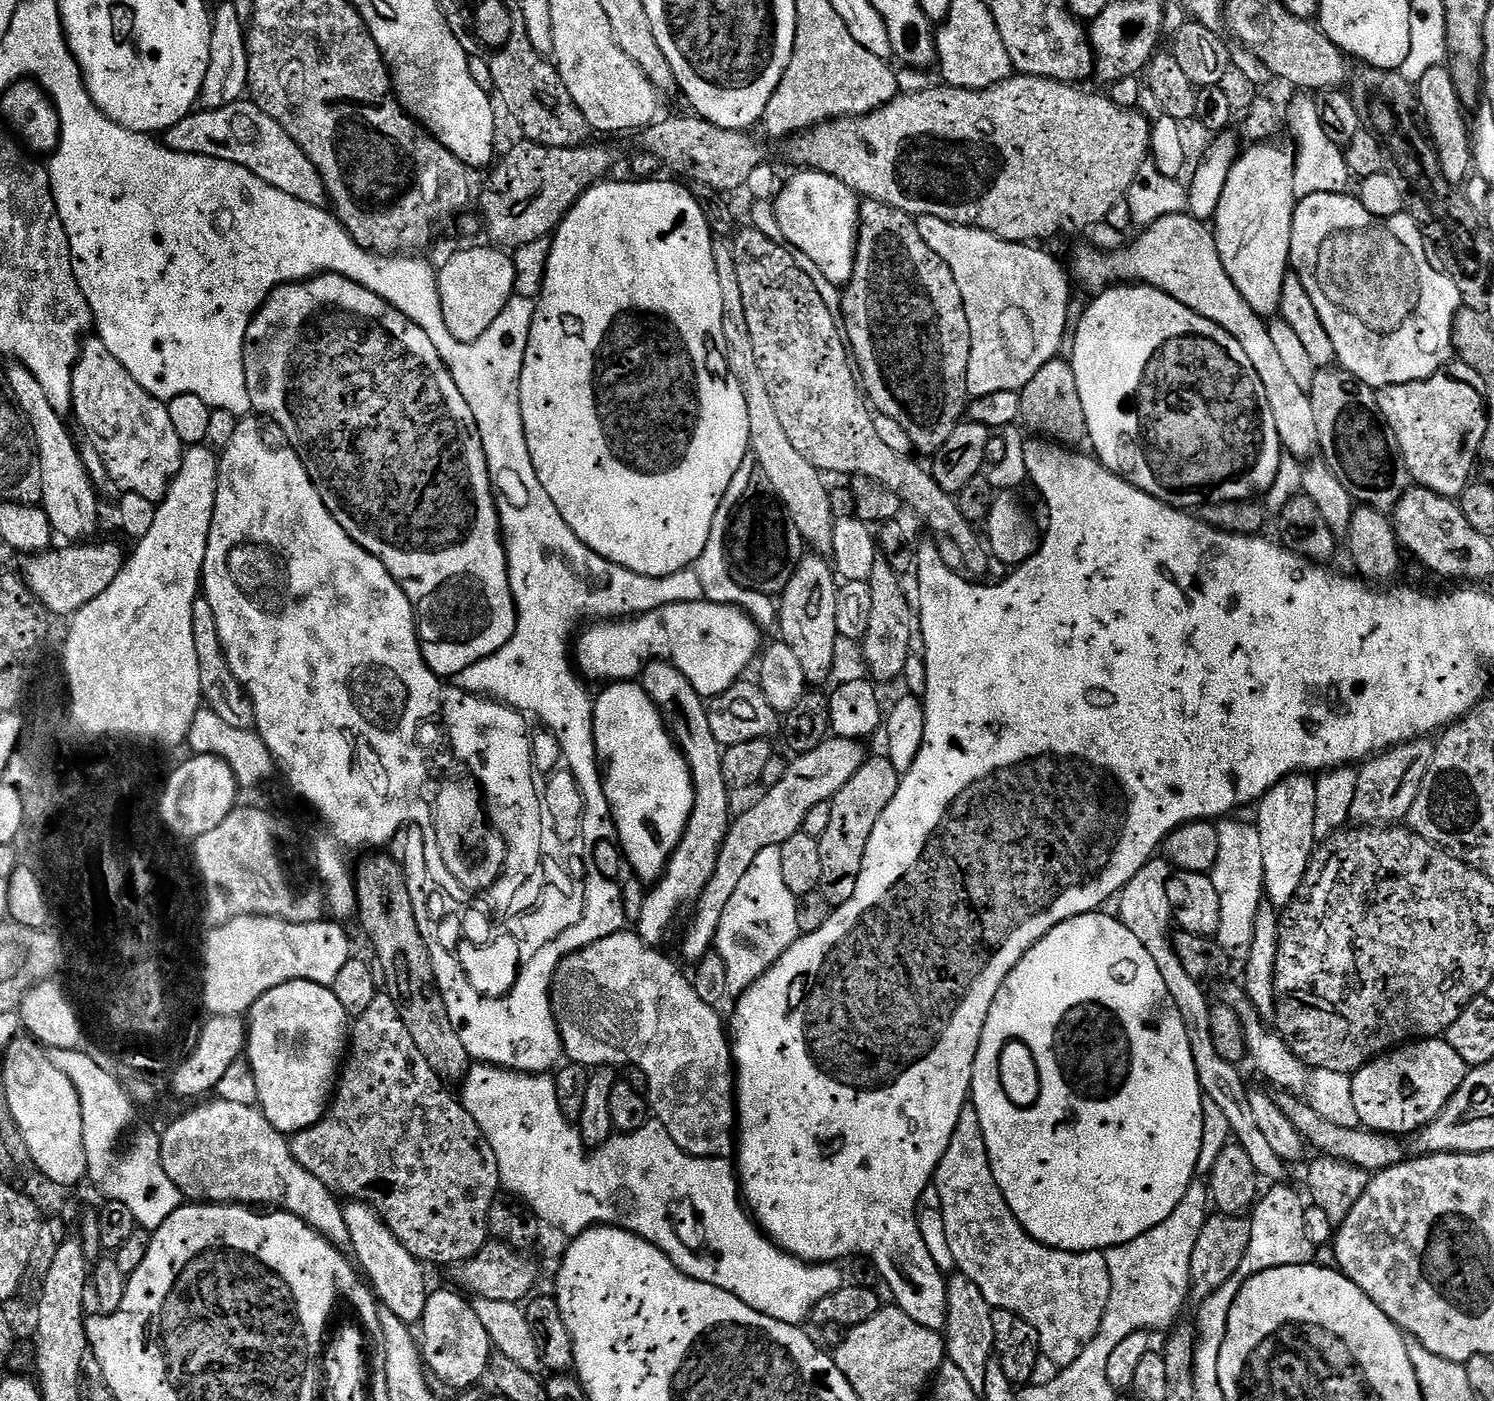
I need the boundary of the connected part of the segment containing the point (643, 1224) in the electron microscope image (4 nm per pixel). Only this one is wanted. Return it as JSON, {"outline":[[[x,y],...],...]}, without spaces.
{"outline":[[[477,1063],[469,1068],[467,1076],[462,1081],[462,1087],[464,1087],[464,1096],[462,1095],[464,1109],[472,1115],[474,1122],[478,1122],[482,1134],[494,1150],[494,1158],[498,1158],[498,1170],[503,1191],[523,1201],[527,1209],[540,1220],[541,1225],[548,1227],[549,1224],[550,1227],[565,1232],[568,1238],[581,1236],[587,1228],[594,1228],[602,1224],[611,1224],[614,1228],[625,1228],[627,1232],[632,1232],[646,1242],[658,1246],[658,1250],[662,1250],[662,1254],[666,1254],[670,1258],[670,1262],[674,1262],[674,1266],[678,1266],[678,1270],[682,1270],[690,1278],[694,1278],[698,1282],[706,1282],[710,1286],[718,1286],[722,1290],[734,1294],[742,1302],[746,1302],[746,1306],[766,1314],[778,1322],[786,1322],[787,1324],[803,1325],[805,1323],[803,1320],[807,1321],[811,1317],[812,1308],[822,1298],[826,1298],[826,1294],[834,1294],[834,1290],[844,1287],[846,1277],[836,1269],[839,1267],[835,1263],[810,1264],[807,1260],[799,1260],[789,1252],[784,1252],[773,1240],[768,1239],[760,1231],[756,1221],[752,1219],[747,1207],[742,1203],[742,1189],[738,1172],[731,1159],[723,1156],[691,1156],[686,1154],[676,1145],[674,1138],[670,1138],[670,1134],[662,1127],[659,1120],[652,1118],[638,1130],[614,1134],[599,1148],[587,1152],[586,1145],[581,1140],[573,1121],[567,1120],[558,1106],[556,1081],[551,1075],[511,1072],[508,1068],[498,1068],[495,1064]]]}

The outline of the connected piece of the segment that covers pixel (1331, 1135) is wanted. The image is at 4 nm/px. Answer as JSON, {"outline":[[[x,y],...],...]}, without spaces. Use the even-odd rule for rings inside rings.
{"outline":[[[1280,1094],[1275,1097],[1276,1105],[1294,1122],[1294,1126],[1304,1135],[1305,1141],[1312,1144],[1317,1149],[1317,1153],[1325,1156],[1333,1156],[1339,1160],[1350,1162],[1359,1168],[1365,1168],[1370,1174],[1380,1172],[1383,1168],[1389,1168],[1405,1159],[1406,1152],[1400,1149],[1401,1141],[1395,1136],[1381,1134],[1363,1127],[1347,1128],[1346,1126],[1336,1126],[1334,1122],[1326,1122],[1322,1114],[1318,1114],[1303,1099],[1292,1094]]]}

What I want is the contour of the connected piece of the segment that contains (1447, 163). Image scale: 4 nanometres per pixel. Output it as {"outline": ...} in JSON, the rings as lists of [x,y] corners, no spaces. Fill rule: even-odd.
{"outline":[[[1444,64],[1434,66],[1432,70],[1426,70],[1419,84],[1415,85],[1415,90],[1420,97],[1420,105],[1428,123],[1428,135],[1431,136],[1432,145],[1436,148],[1442,174],[1446,174],[1451,184],[1463,185],[1474,168],[1472,136],[1469,117],[1464,117],[1466,105],[1460,100],[1458,90],[1454,86],[1452,71]]]}

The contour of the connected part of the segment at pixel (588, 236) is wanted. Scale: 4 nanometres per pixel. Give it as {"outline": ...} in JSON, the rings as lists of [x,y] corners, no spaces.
{"outline":[[[605,179],[603,182],[593,184],[586,189],[576,200],[572,209],[564,215],[560,225],[554,229],[551,237],[552,249],[548,252],[548,261],[544,264],[544,281],[540,284],[540,297],[536,300],[536,308],[531,309],[532,325],[530,326],[530,338],[526,342],[526,358],[520,375],[520,409],[522,410],[522,426],[526,430],[526,446],[530,450],[530,462],[534,462],[534,470],[538,474],[538,482],[542,482],[542,490],[550,494],[550,502],[558,506],[558,514],[574,530],[594,554],[602,554],[610,562],[618,566],[626,566],[626,570],[634,570],[643,576],[665,576],[666,574],[678,574],[678,570],[690,568],[695,565],[696,559],[706,548],[706,542],[710,536],[714,514],[717,513],[719,503],[726,494],[730,480],[741,466],[745,455],[750,452],[750,410],[746,410],[746,398],[742,394],[742,386],[738,381],[730,379],[728,370],[728,357],[724,355],[724,339],[722,338],[722,290],[718,286],[718,270],[714,270],[714,250],[712,242],[714,233],[711,226],[706,222],[706,214],[702,214],[702,206],[692,196],[691,191],[683,183],[673,182],[671,179],[635,179],[612,180]]]}

